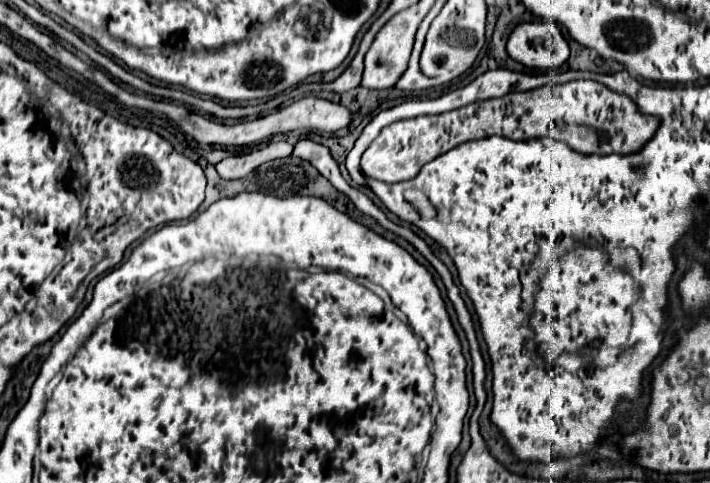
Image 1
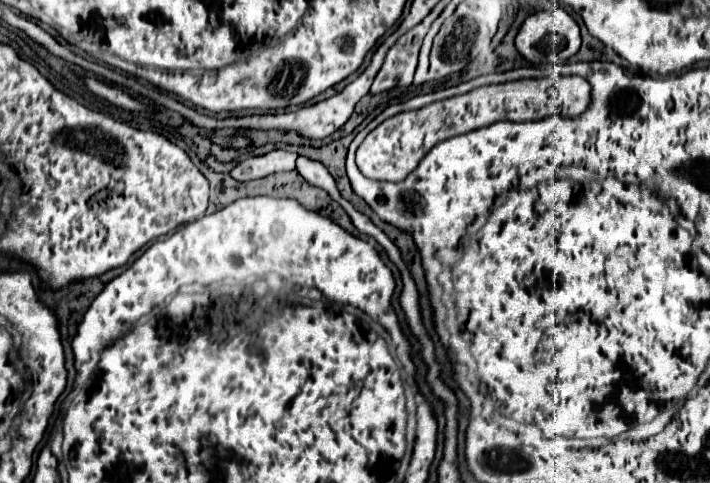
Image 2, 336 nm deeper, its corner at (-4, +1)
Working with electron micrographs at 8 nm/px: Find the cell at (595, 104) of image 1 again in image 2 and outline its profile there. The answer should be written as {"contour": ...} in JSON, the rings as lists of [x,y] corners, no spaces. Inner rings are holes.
{"contour":[[[554,76],[554,78],[536,78],[536,80],[528,78],[494,86],[480,86],[474,88],[472,92],[432,102],[416,112],[400,112],[384,120],[360,144],[356,152],[356,164],[366,178],[400,182],[418,166],[418,162],[426,156],[426,152],[434,144],[446,138],[490,126],[498,120],[528,122],[528,120],[542,120],[552,114],[574,118],[582,114],[588,108],[588,104],[590,104],[590,84],[580,76]]]}

